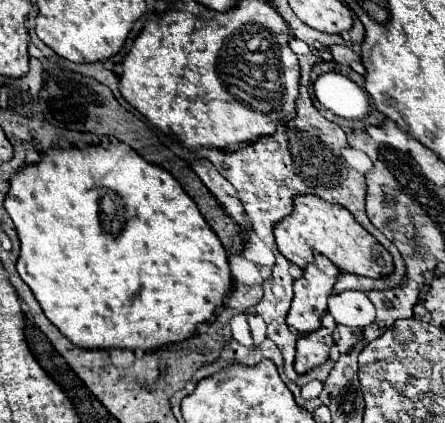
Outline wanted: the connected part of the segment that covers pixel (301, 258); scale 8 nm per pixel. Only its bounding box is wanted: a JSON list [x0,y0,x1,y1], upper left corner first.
[275,195,395,279]

